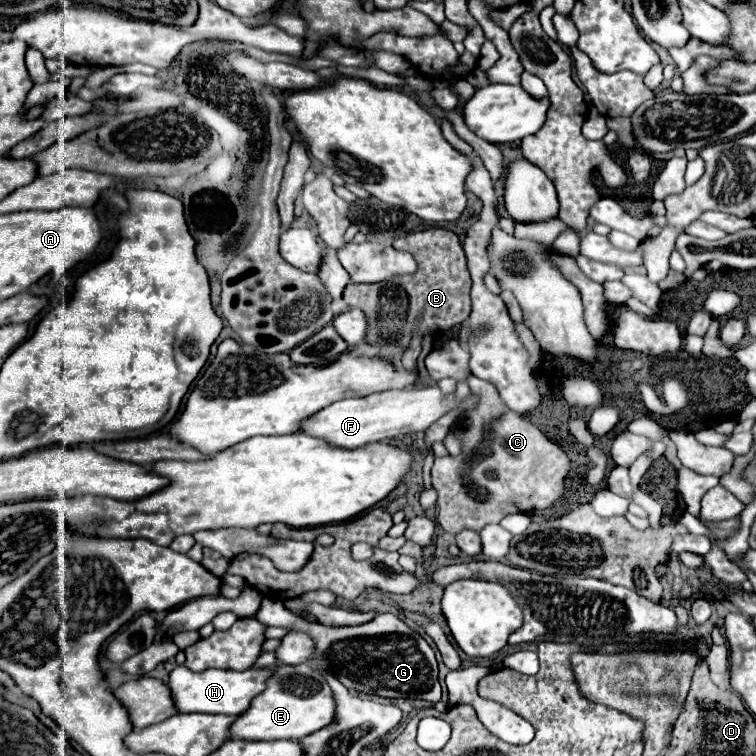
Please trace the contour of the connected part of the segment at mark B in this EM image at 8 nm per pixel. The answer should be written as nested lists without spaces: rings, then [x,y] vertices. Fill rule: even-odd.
[[[430,227],[424,231],[408,233],[394,241],[396,249],[408,251],[418,261],[418,271],[412,275],[392,277],[380,283],[350,283],[344,289],[344,301],[350,307],[360,307],[368,315],[368,335],[370,345],[380,347],[380,357],[392,359],[398,351],[406,349],[410,343],[410,331],[420,319],[420,333],[448,331],[452,325],[468,319],[470,303],[470,285],[464,249],[456,233],[444,227]],[[382,339],[382,341],[374,341]]]

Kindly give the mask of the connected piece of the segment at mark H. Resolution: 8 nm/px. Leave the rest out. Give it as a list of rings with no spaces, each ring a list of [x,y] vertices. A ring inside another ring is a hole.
[[[178,665],[170,673],[168,687],[172,691],[172,699],[180,713],[224,713],[224,715],[242,715],[252,699],[266,689],[266,681],[272,677],[274,667],[260,669],[250,667],[246,671],[232,669],[206,669],[202,673],[192,673],[188,667]]]

